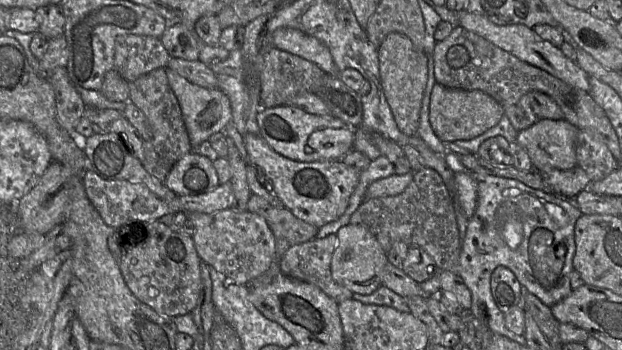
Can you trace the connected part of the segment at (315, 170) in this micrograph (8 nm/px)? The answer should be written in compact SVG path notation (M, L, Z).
M247 133L243 142L250 159L250 164L256 169L259 182L273 192L297 218L318 228L338 219L346 210L349 198L354 191L361 171L345 165L341 160L298 162L282 156L274 151L260 134Z

